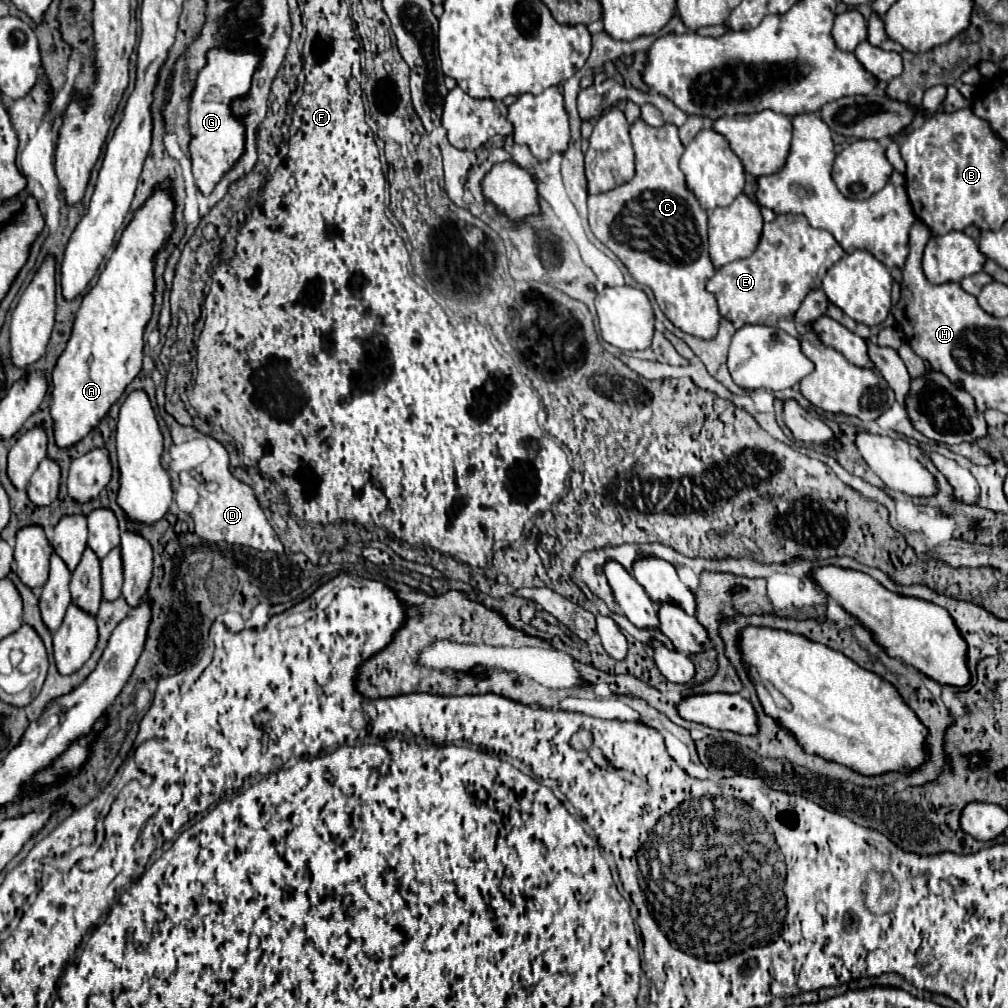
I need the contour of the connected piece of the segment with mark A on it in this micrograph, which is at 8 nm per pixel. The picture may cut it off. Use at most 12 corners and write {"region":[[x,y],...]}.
{"region":[[162,182],[136,210],[52,370],[56,446],[88,436],[142,370]]}

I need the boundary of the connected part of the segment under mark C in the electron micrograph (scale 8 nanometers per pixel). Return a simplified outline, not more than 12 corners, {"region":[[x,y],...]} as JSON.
{"region":[[630,126],[636,176],[588,196],[594,236],[682,332],[720,326],[708,216],[678,128]]}

